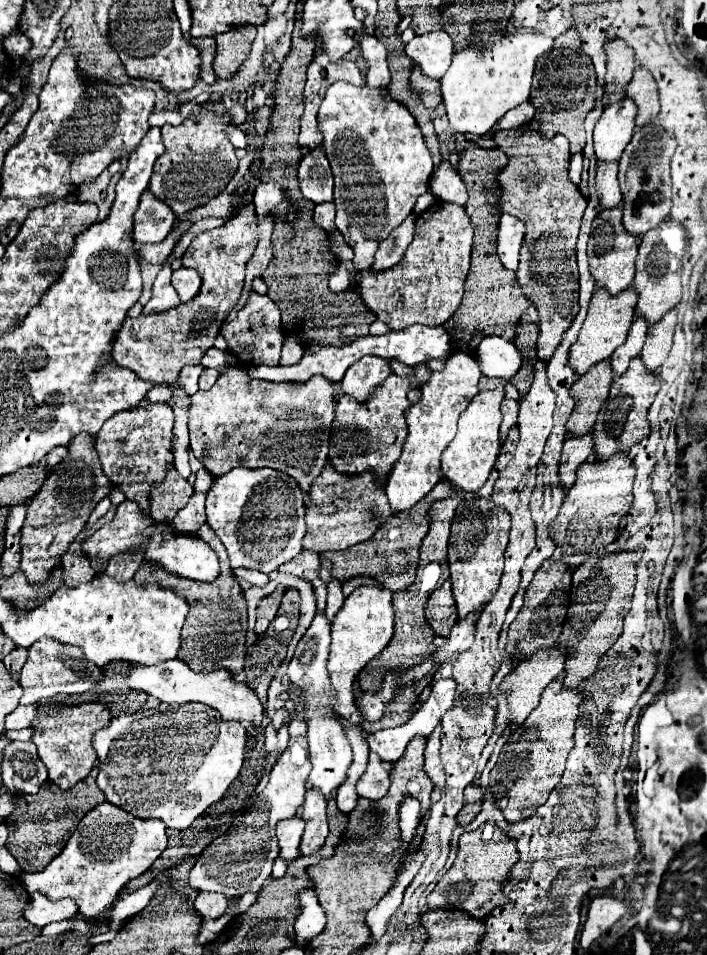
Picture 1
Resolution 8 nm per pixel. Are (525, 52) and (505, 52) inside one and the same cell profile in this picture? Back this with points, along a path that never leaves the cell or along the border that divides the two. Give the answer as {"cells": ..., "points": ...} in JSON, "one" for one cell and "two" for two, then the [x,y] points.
{"cells":"one","points":[[516,56]]}

